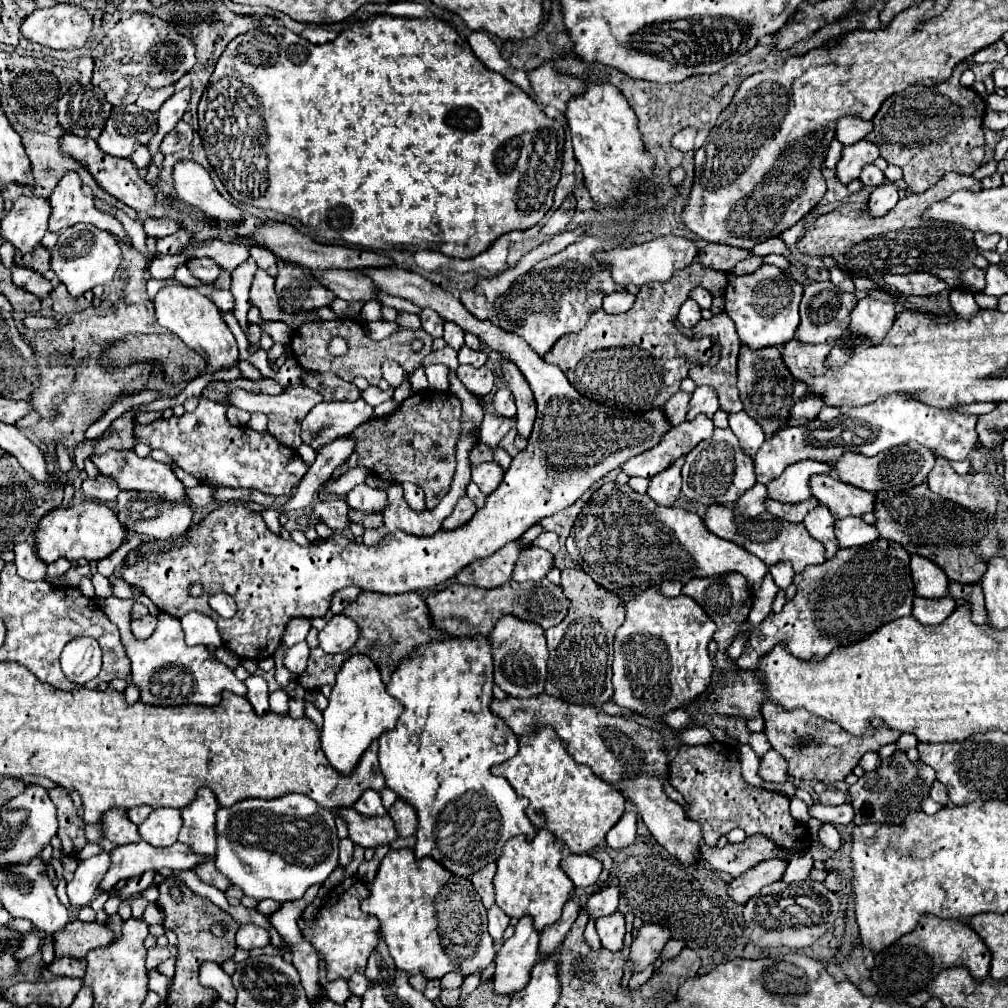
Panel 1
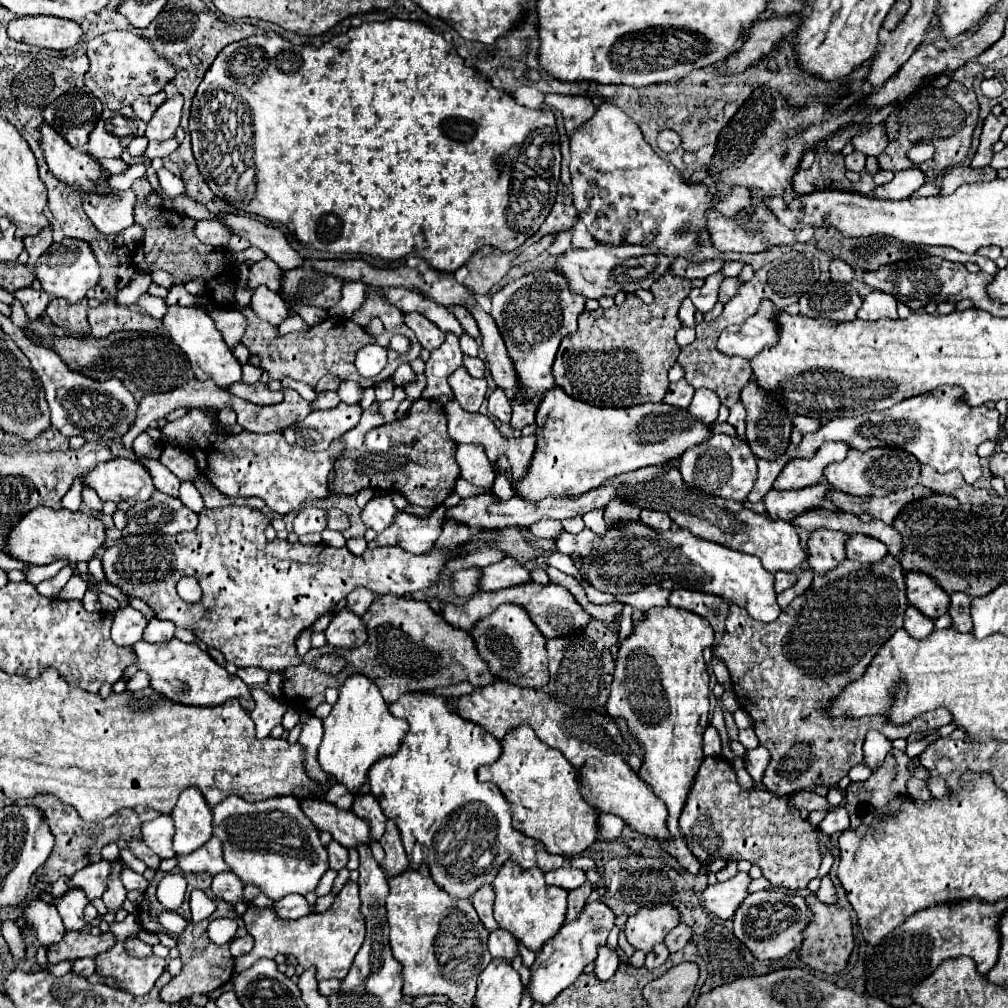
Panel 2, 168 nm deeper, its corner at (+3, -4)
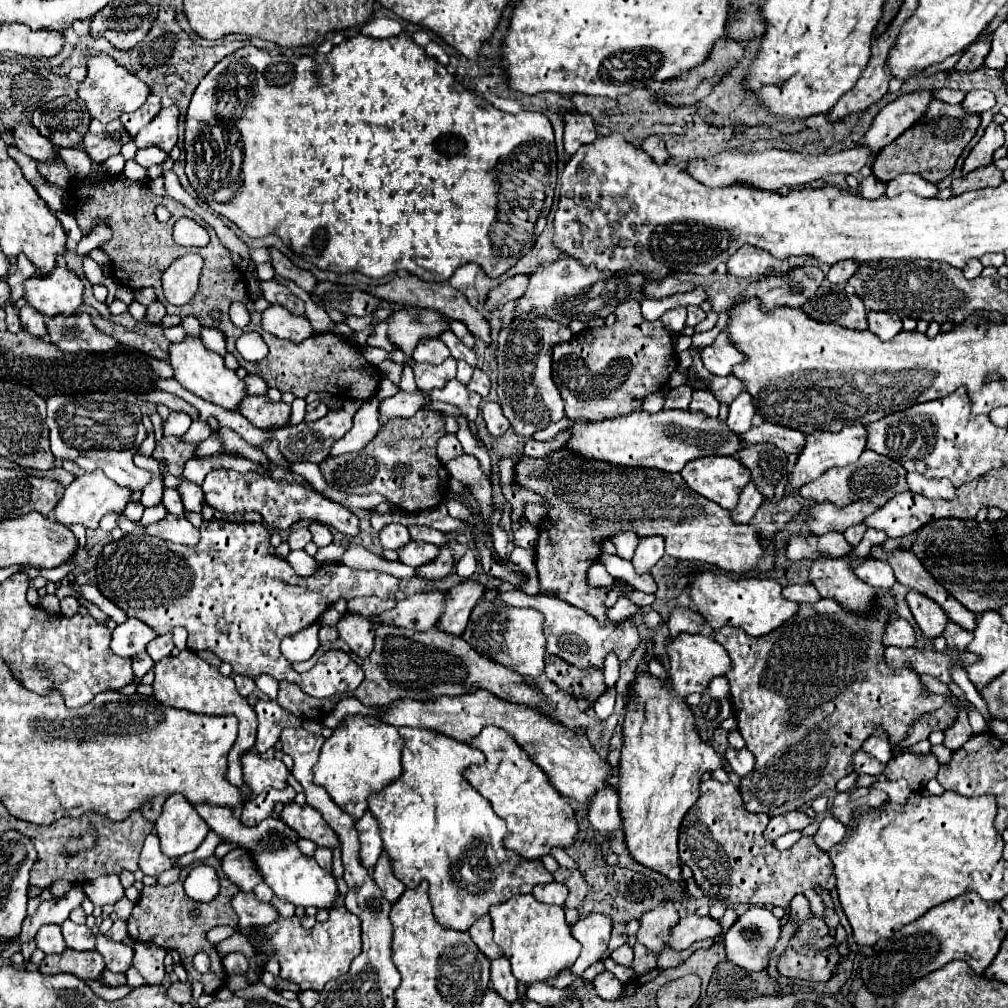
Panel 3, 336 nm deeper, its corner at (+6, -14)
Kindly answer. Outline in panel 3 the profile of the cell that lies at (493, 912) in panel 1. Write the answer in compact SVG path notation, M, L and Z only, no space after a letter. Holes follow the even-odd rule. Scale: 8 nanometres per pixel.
M498 956L490 962L490 982L492 982L492 988L498 990L498 994L502 994L504 1000L508 1002L518 1000L514 974L510 974L510 962L506 962L504 956Z

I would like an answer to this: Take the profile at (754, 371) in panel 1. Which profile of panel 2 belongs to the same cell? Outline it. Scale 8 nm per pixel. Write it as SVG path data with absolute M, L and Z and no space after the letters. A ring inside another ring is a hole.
M749 382L741 390L741 402L747 410L745 436L747 436L747 444L749 444L751 452L763 460L777 460L777 458L785 456L785 452L789 448L791 420L789 420L789 414L785 414L785 408L781 406L781 402L777 402L777 398L765 396L765 392L755 382Z

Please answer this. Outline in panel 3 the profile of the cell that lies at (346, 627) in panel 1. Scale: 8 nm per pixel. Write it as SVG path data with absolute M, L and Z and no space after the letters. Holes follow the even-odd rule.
M344 614L336 624L336 628L338 628L338 638L344 640L356 656L366 658L372 652L372 646L374 646L372 622L368 622L358 614Z

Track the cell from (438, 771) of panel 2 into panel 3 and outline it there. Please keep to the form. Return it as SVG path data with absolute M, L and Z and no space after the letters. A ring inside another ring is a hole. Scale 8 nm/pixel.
M400 728L400 734L406 738L402 750L402 774L396 782L370 796L368 808L380 824L384 850L390 856L394 874L406 884L406 888L416 888L422 880L428 880L434 916L442 926L468 930L492 904L504 902L514 894L528 894L536 884L554 882L554 876L540 860L524 860L520 854L514 854L514 850L502 846L502 838L506 836L504 820L498 818L490 802L466 782L464 770L472 764L484 762L480 750L426 728Z

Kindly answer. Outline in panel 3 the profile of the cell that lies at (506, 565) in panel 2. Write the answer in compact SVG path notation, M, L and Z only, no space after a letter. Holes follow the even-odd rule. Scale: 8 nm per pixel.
M468 578L462 584L456 584L454 588L450 588L450 596L446 600L446 608L444 614L440 616L436 628L454 636L460 636L468 624L468 616L472 612L472 608L490 592L490 588L486 588L484 584L480 584L478 580Z

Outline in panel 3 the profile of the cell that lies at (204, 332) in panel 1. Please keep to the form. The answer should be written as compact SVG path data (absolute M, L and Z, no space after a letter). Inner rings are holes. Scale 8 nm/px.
M186 334L186 338L182 342L174 342L170 344L170 358L168 358L170 366L174 368L174 378L186 388L190 390L192 394L212 402L212 404L218 404L226 410L234 410L240 400L246 396L246 390L244 390L244 380L240 380L236 376L234 370L226 368L224 364L224 358L220 354L214 354L210 352L200 336L190 336Z

